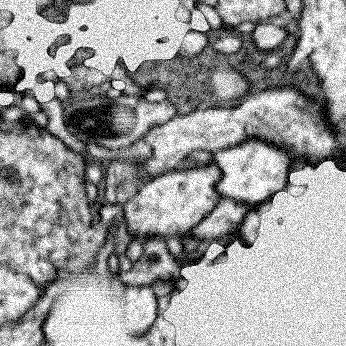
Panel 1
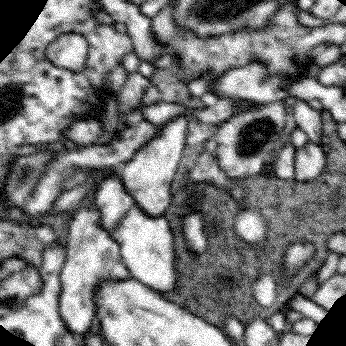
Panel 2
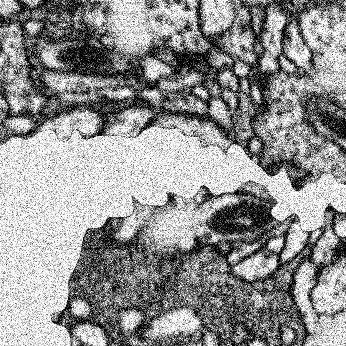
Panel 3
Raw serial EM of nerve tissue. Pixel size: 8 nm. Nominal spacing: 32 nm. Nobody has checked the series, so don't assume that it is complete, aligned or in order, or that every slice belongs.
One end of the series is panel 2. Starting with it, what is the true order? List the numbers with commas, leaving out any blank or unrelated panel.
2, 3, 1

